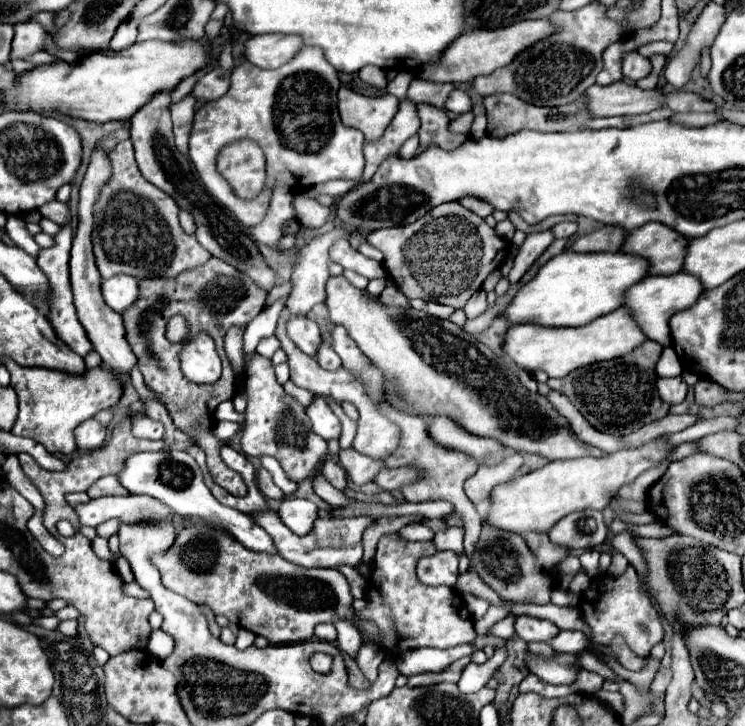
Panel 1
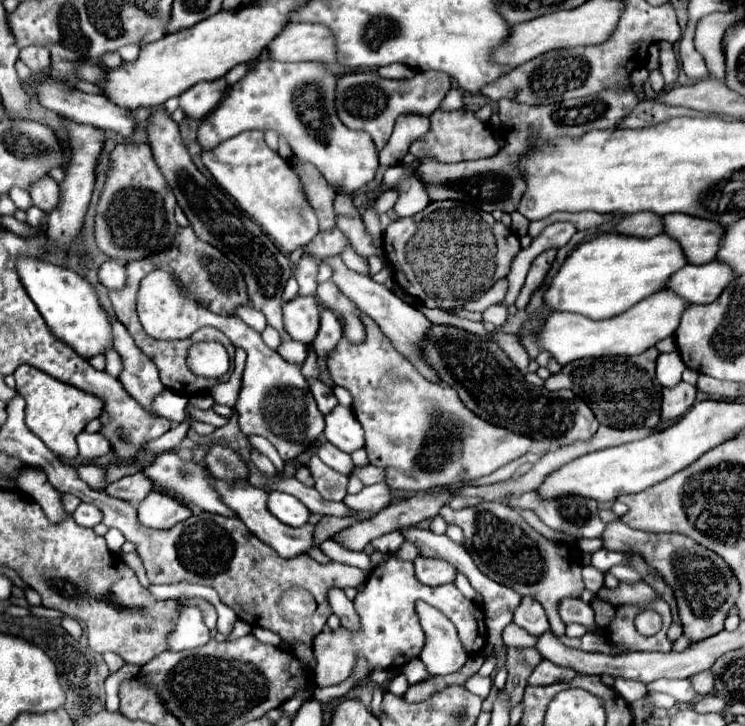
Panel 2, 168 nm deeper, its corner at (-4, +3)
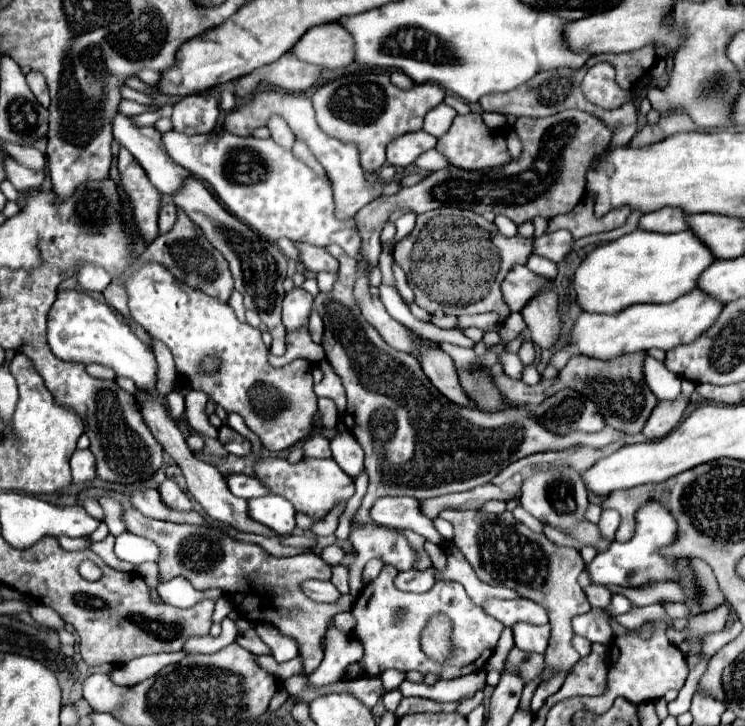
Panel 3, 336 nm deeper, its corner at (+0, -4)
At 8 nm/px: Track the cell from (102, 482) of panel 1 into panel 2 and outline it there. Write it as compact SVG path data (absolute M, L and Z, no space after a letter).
M135 473L135 475L127 475L115 483L107 485L107 493L111 497L129 501L129 503L141 503L149 493L151 493L153 485L151 481L143 475L143 473Z

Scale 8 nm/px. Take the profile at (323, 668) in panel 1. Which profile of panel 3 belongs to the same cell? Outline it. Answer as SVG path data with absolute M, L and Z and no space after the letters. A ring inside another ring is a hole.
M385 566L381 574L363 586L357 602L353 604L353 616L357 620L353 634L363 644L365 656L359 660L361 672L365 676L379 676L387 668L395 668L401 672L417 670L421 674L435 674L439 680L453 680L477 670L485 668L485 662L493 654L499 634L505 628L495 618L487 616L479 606L471 602L467 596L463 584L459 582L437 582L429 592L425 594L409 594L395 588L393 580L397 576L397 570L393 566ZM397 610L403 610L403 618L397 622ZM433 614L447 614L453 620L453 642L457 646L455 656L447 664L435 664L429 660L421 650L421 630L425 628L425 622Z

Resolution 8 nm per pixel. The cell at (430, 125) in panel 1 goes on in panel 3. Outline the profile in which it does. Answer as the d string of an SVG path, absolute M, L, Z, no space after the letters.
M469 112L465 116L455 116L451 128L447 134L443 134L437 142L437 150L449 158L449 162L463 170L485 170L485 168L497 168L505 166L505 162L511 162L511 154L507 150L505 134L501 130L493 130L485 126L481 114Z

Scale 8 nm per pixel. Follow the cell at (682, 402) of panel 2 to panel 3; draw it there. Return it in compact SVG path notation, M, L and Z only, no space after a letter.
M679 396L675 402L659 402L655 410L651 412L647 424L643 426L641 434L647 440L657 440L657 438L667 436L679 424L681 414L687 408L687 404L689 404L689 398L685 396Z

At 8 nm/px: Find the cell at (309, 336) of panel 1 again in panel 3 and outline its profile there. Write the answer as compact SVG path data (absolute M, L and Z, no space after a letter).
M293 288L283 300L283 324L287 330L295 330L307 322L313 308L313 296L303 288Z

